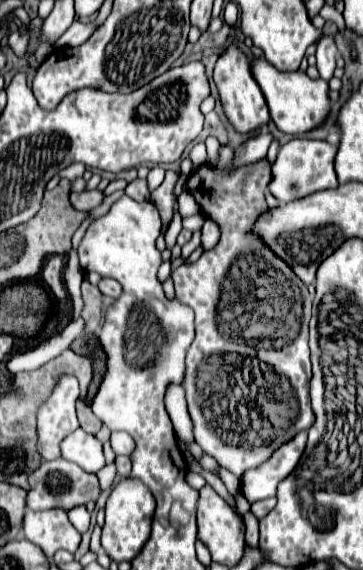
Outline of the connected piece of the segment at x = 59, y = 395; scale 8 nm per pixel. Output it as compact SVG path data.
M61 375L52 395L40 405L36 413L38 421L38 453L44 461L58 459L62 435L78 429L74 401L78 399L78 379L74 375Z

